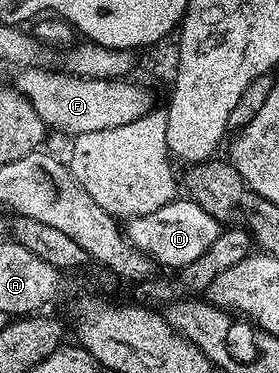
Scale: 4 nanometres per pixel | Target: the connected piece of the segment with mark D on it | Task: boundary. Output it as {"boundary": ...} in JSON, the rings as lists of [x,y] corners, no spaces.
{"boundary":[[[176,198],[153,214],[136,216],[125,224],[125,235],[133,247],[150,256],[156,265],[164,264],[171,270],[183,269],[209,250],[220,234],[221,225],[197,201],[190,198]]]}

